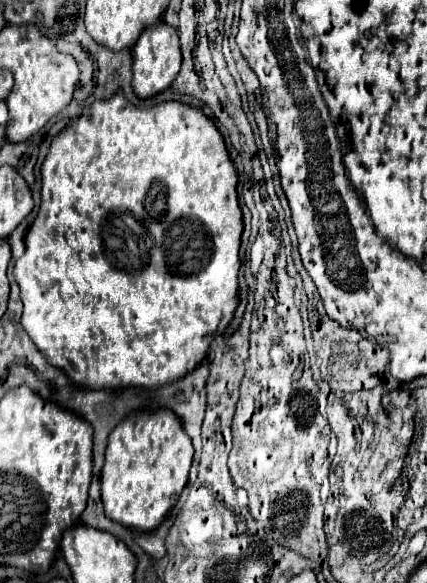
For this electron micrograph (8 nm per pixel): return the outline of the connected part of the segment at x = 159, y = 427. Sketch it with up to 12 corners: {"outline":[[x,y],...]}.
{"outline":[[171,409],[109,435],[105,515],[157,529],[187,485],[191,439]]}

